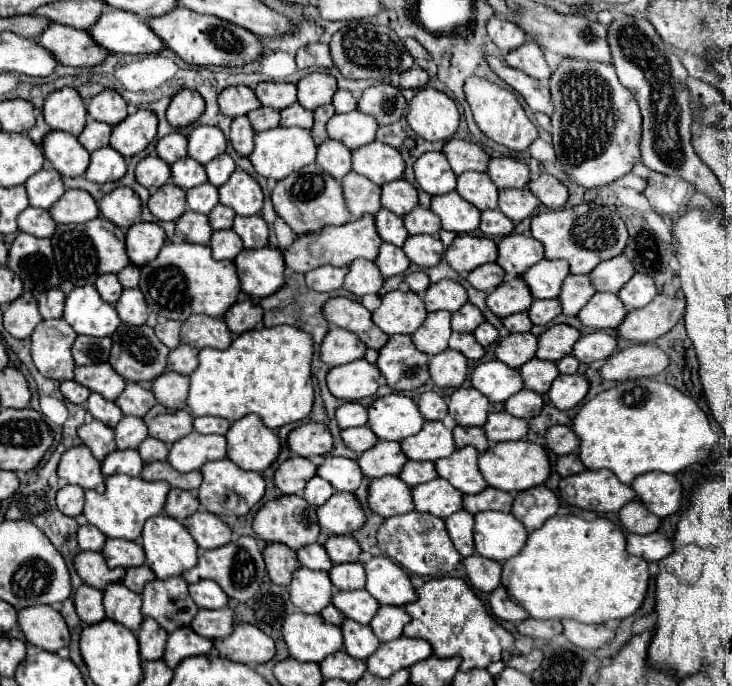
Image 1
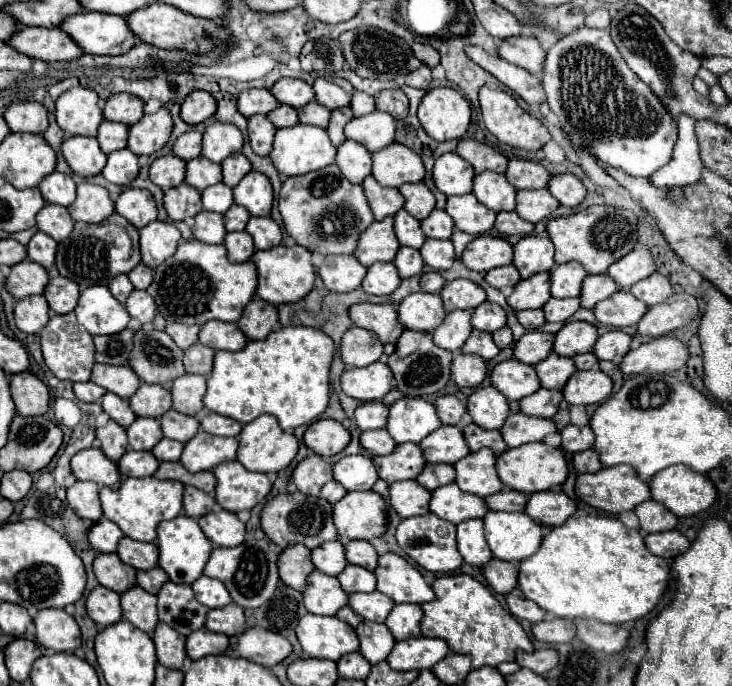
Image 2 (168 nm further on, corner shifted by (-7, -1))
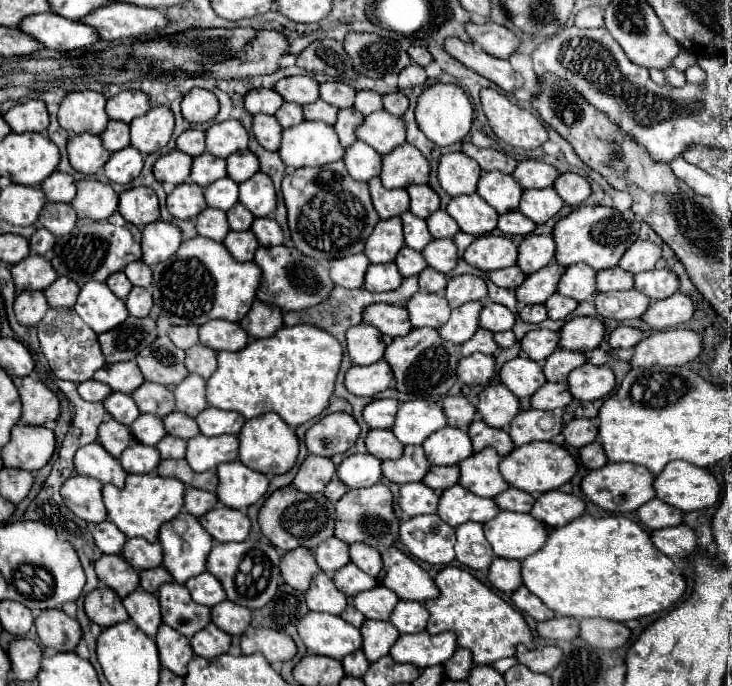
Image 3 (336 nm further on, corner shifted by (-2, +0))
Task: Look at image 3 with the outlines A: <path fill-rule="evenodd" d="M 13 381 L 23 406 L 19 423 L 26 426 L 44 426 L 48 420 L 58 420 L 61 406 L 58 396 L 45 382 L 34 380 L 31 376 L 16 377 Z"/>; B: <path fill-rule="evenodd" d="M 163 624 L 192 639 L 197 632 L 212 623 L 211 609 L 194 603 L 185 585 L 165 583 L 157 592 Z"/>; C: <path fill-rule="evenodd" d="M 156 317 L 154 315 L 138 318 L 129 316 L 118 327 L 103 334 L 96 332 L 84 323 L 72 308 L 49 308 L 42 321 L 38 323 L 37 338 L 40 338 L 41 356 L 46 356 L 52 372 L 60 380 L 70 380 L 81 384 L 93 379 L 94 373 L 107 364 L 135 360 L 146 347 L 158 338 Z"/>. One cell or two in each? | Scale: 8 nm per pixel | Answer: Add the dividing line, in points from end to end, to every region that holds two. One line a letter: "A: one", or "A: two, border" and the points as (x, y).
A: one
B: one
C: two, border (98, 335), (98, 343), (107, 363)

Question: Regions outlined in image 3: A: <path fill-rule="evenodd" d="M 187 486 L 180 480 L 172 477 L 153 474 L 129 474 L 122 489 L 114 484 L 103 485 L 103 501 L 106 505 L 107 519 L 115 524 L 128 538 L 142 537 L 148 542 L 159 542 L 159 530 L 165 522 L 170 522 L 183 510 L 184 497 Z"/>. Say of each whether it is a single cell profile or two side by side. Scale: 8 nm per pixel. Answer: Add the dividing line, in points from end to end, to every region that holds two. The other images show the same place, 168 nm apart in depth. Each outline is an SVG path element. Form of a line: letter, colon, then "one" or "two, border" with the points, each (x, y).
A: one

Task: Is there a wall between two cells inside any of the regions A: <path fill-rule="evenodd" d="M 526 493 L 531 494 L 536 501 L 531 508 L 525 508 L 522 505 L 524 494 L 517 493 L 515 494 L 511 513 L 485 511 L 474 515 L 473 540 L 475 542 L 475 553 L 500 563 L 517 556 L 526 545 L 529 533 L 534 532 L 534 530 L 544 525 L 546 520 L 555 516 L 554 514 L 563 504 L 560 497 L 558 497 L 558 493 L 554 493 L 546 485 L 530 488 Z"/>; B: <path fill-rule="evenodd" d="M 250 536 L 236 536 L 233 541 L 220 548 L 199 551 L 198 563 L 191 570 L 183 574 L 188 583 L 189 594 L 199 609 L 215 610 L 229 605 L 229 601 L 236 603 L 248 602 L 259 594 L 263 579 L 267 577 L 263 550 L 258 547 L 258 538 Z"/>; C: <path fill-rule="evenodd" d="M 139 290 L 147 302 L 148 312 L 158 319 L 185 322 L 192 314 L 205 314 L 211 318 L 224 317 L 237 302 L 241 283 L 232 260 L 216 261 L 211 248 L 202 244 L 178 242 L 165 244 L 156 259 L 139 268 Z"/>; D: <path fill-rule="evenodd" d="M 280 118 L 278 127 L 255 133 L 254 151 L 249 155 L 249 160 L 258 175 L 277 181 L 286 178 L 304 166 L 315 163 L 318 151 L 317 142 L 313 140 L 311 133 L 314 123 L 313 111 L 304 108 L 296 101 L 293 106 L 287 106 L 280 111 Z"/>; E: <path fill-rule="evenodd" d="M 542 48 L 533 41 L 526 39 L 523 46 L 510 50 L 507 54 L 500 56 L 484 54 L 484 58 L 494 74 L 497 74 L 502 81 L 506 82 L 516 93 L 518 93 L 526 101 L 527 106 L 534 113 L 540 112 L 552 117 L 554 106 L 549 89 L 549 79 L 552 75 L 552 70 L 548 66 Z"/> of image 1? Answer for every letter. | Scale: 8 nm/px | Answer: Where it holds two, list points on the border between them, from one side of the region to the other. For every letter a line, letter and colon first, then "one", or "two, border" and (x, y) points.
A: two, border (511, 512), (520, 522), (529, 532)
B: two, border (188, 583), (209, 578), (230, 599)
C: one
D: two, border (280, 125), (295, 125), (310, 129)
E: two, border (501, 56), (508, 65), (521, 69), (531, 77), (547, 82)

